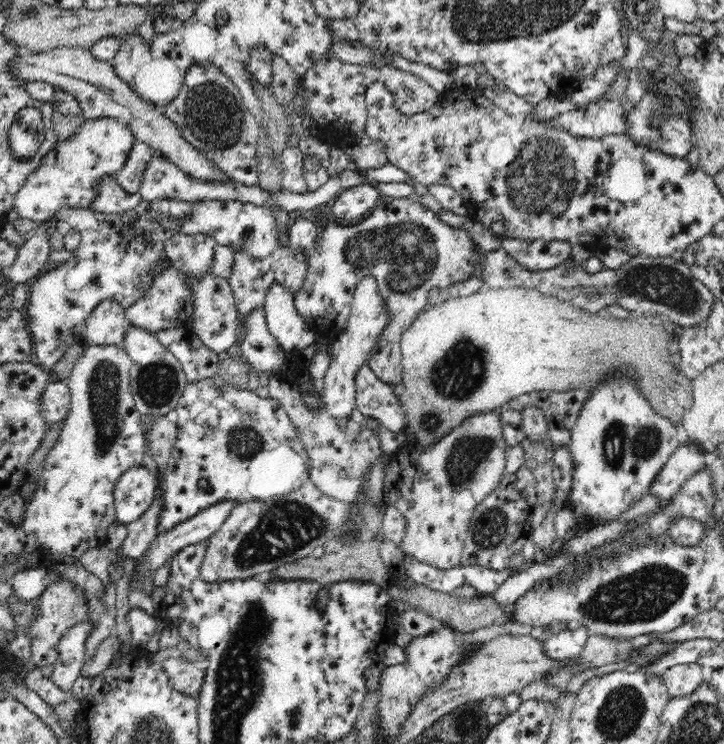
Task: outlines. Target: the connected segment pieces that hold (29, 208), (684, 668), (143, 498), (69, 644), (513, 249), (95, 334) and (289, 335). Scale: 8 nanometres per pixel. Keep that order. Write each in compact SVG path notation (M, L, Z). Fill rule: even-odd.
M118 119L86 120L72 140L50 149L42 164L29 174L13 200L12 216L38 224L55 216L62 207L91 208L101 180L106 174L114 176L125 165L135 142L131 129Z
M682 663L670 666L660 679L666 685L672 698L690 695L704 682L702 666L698 663Z
M144 466L129 468L114 486L116 521L127 525L138 520L152 506L156 477Z
M84 620L74 624L66 630L58 642L59 659L54 663L54 670L50 679L60 690L69 694L70 688L78 680L82 666L86 664L86 638L90 634L93 624Z
M504 238L501 247L523 267L539 271L554 268L570 259L572 246L564 240L546 242Z
M104 300L87 319L83 340L90 345L118 345L123 342L130 324L125 309L116 300Z
M274 283L268 290L265 316L269 332L289 354L306 349L316 342L316 335L298 314L294 296L282 284Z

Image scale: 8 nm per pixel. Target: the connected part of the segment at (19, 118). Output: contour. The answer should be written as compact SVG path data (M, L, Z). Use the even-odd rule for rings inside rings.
M24 108L18 112L9 130L9 145L17 159L27 161L40 148L45 126L38 109Z

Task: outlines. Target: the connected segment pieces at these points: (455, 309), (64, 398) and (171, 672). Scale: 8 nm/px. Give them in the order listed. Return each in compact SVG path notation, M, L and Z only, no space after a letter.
M484 284L476 294L472 296L460 296L458 299L449 298L446 302L442 302L434 308L426 308L422 314L418 314L418 318L412 322L412 326L406 329L401 336L400 349L402 350L402 380L403 386L402 403L403 410L406 414L407 428L404 432L404 441L413 444L414 447L427 447L441 439L445 434L450 433L457 428L470 416L480 413L488 413L494 411L494 408L506 404L512 398L518 398L520 394L528 395L528 392L534 390L556 391L562 392L572 388L578 389L580 386L584 389L594 389L596 384L600 384L606 380L604 376L614 376L620 371L628 371L632 373L634 381L638 384L638 388L646 400L650 402L650 406L659 416L670 420L674 424L680 424L684 414L693 403L693 384L691 380L682 372L680 367L676 367L670 362L670 352L668 350L668 342L670 333L663 326L661 316L658 314L639 314L636 318L628 318L625 320L617 320L611 317L610 320L600 318L598 314L590 314L581 308L574 306L568 300L558 299L549 295L544 295L535 289L528 288L489 288Z
M52 379L42 394L42 415L49 425L64 422L70 410L70 389L66 381Z
M179 653L162 661L164 672L170 677L174 690L197 698L205 677L201 665L190 663Z

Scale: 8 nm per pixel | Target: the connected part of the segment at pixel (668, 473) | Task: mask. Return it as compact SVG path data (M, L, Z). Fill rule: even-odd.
M691 442L680 445L650 485L649 494L659 501L671 499L686 480L704 468L705 455L706 452Z

